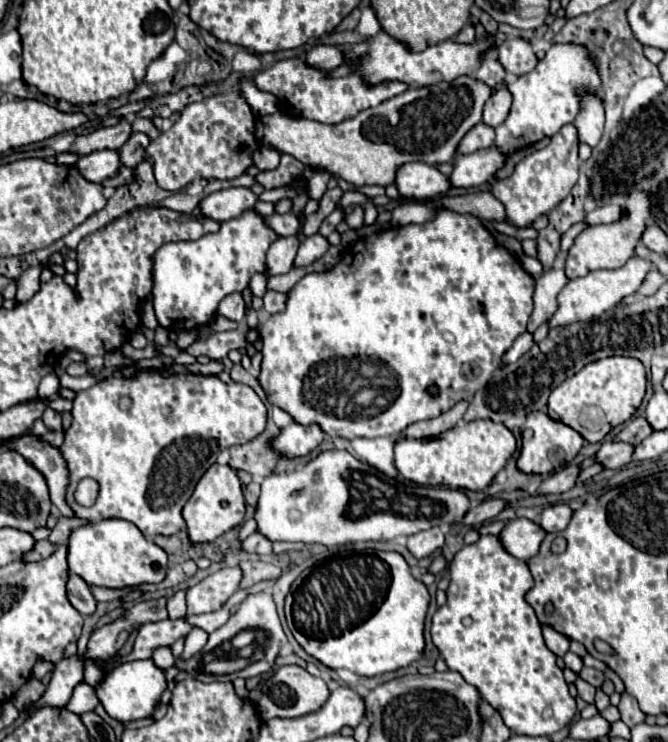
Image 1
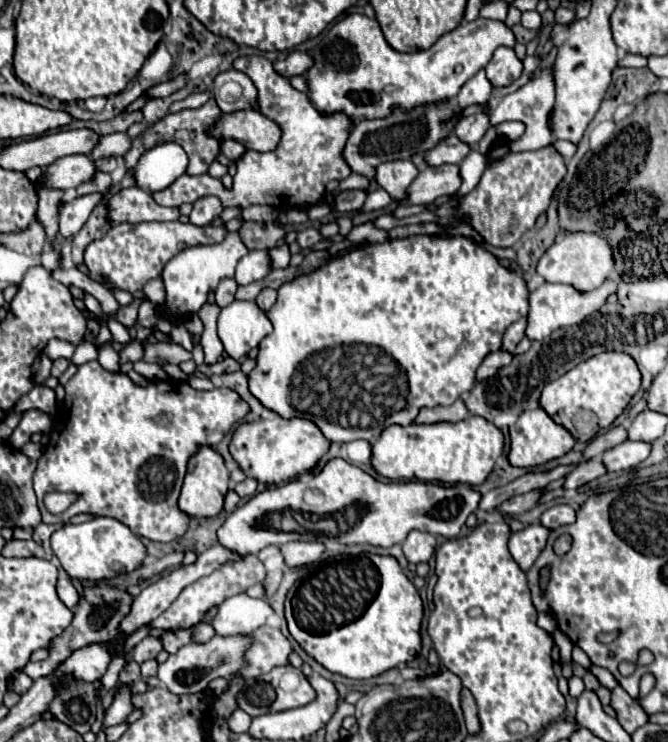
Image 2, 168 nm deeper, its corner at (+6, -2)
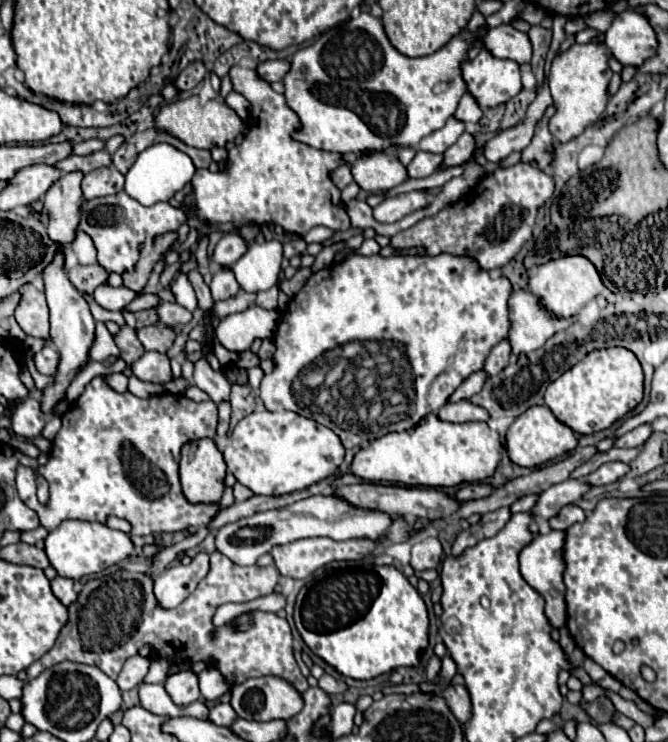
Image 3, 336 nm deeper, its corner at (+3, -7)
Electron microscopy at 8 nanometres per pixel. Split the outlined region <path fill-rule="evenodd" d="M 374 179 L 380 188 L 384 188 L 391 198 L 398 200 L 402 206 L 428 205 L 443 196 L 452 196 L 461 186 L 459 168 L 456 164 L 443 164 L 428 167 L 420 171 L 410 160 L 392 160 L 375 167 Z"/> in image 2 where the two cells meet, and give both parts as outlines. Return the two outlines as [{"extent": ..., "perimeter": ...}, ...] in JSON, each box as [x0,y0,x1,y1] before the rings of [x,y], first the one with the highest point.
[{"extent":[374,160,420,200],"perimeter":[[[392,160],[375,167],[374,179],[391,198],[398,200],[405,196],[406,190],[418,178],[420,170],[410,160]]]},{"extent":[399,164,461,206],"perimeter":[[[456,164],[425,168],[409,185],[405,196],[399,199],[399,204],[402,206],[431,204],[443,196],[452,196],[461,186],[461,182]]]}]

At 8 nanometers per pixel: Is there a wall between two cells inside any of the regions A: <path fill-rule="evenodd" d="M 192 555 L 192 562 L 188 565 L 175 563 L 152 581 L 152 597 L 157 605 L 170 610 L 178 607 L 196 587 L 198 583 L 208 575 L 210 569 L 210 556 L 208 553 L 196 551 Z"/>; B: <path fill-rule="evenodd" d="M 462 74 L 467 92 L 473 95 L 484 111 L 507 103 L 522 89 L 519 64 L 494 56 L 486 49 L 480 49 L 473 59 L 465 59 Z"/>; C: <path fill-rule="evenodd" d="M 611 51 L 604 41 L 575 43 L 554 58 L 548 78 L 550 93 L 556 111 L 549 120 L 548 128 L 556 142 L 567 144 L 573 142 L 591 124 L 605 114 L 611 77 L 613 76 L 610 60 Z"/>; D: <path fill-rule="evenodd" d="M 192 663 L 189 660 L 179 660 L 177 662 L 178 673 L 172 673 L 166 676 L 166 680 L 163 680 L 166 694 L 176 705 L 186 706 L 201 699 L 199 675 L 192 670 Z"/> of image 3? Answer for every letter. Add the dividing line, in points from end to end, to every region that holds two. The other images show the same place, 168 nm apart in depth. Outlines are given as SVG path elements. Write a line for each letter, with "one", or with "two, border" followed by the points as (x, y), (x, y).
A: one
B: one
C: one
D: one

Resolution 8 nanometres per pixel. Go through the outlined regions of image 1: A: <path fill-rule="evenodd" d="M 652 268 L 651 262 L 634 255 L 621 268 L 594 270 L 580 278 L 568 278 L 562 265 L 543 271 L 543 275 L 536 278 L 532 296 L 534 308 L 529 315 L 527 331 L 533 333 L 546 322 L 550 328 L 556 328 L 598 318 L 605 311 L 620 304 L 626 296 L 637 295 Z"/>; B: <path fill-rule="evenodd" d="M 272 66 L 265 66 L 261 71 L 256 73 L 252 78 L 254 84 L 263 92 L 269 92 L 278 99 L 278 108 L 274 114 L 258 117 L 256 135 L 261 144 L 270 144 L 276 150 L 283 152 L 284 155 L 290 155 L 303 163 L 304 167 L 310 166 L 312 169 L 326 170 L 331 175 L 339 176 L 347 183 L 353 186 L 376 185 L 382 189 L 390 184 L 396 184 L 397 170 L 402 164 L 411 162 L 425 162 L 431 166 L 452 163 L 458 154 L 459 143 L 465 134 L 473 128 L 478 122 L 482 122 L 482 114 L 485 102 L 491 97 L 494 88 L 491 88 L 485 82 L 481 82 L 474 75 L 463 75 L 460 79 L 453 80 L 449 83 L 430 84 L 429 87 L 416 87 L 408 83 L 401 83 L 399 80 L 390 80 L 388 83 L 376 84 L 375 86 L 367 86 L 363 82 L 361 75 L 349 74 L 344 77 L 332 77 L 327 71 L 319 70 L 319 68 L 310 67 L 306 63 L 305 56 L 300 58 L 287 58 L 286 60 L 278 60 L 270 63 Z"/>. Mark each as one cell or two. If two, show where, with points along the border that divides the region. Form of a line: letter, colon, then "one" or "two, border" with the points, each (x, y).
A: two, border (570, 279), (560, 290), (557, 296), (557, 307), (548, 321)
B: two, border (410, 85), (389, 99), (361, 109), (351, 117), (336, 123), (318, 122), (279, 111)

